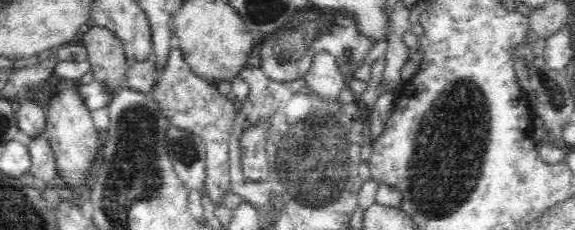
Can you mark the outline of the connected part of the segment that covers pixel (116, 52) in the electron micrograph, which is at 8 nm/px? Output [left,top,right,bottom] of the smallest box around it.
[80,25,128,95]

